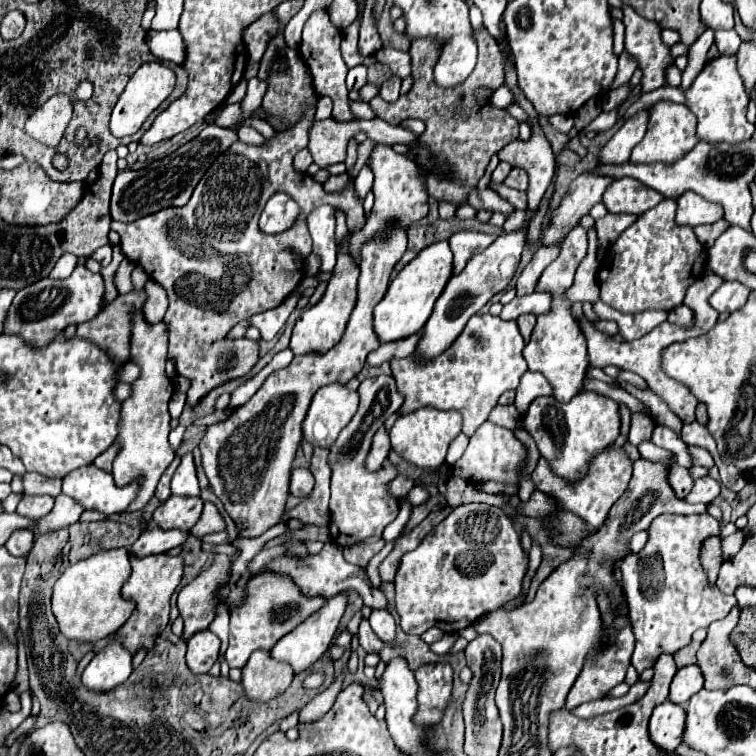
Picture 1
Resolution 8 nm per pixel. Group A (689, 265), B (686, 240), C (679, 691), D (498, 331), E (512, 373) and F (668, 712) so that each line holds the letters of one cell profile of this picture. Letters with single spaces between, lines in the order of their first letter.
A B
C
D E
F

